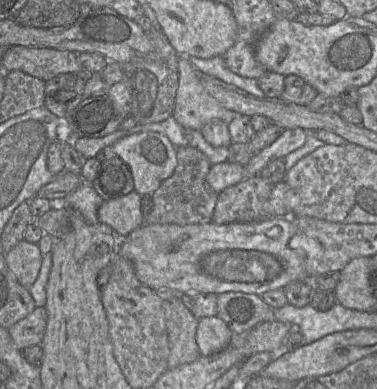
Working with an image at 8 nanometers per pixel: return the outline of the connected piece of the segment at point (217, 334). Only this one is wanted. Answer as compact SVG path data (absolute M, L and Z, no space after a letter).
M217 315L198 319L196 342L201 356L210 356L223 350L233 336L228 325Z

